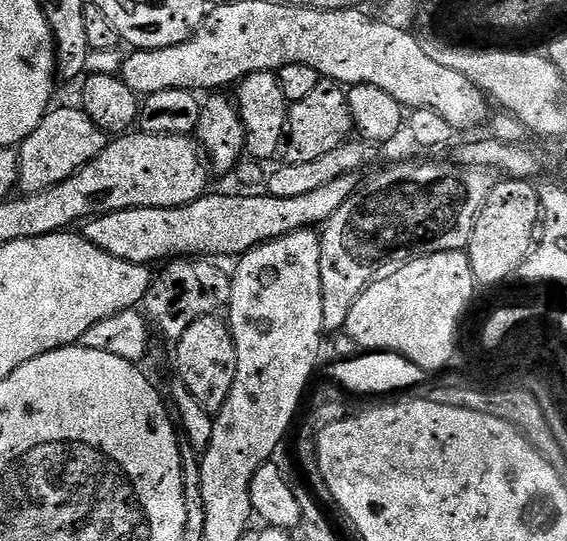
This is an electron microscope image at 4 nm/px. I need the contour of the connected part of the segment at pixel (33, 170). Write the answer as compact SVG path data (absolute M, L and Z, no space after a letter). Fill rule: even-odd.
M80 107L57 108L45 113L45 117L35 126L35 130L19 146L19 178L17 188L22 193L34 196L48 188L54 188L59 182L71 178L85 164L90 164L101 153L107 143L107 137Z

